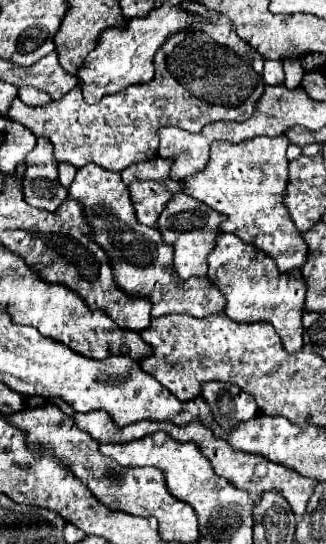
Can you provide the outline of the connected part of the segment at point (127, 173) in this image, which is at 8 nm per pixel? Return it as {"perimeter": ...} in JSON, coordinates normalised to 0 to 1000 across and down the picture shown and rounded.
{"perimeter":[[[472,290],[472,294],[448,294],[448,298],[423,298],[423,301],[393,305],[374,316],[374,331],[387,338],[411,335],[411,327],[417,331],[491,331],[491,327],[515,324],[515,313],[521,313],[521,298],[515,294]]]}

